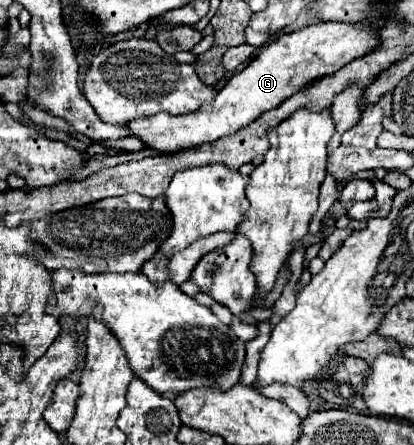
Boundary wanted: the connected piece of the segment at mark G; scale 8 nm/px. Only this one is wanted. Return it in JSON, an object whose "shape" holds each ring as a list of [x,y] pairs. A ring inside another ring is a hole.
{"shape":[[[318,22],[312,26],[306,26],[302,30],[290,32],[274,40],[270,46],[260,48],[258,56],[250,60],[238,74],[234,74],[228,84],[218,92],[214,104],[202,106],[200,110],[184,116],[172,116],[172,114],[156,114],[156,116],[144,116],[134,118],[126,124],[126,128],[142,140],[146,148],[174,154],[186,148],[196,148],[206,142],[214,142],[226,134],[234,134],[236,130],[248,126],[252,120],[256,120],[262,112],[272,110],[280,106],[286,98],[296,94],[306,84],[334,74],[354,58],[362,58],[376,46],[378,34],[364,30],[356,24],[342,24],[342,22]]]}

